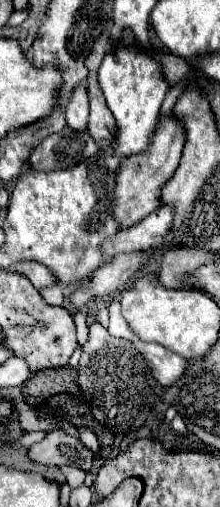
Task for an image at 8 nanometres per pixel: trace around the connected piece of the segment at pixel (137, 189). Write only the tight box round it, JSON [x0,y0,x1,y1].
[114,115,184,229]

